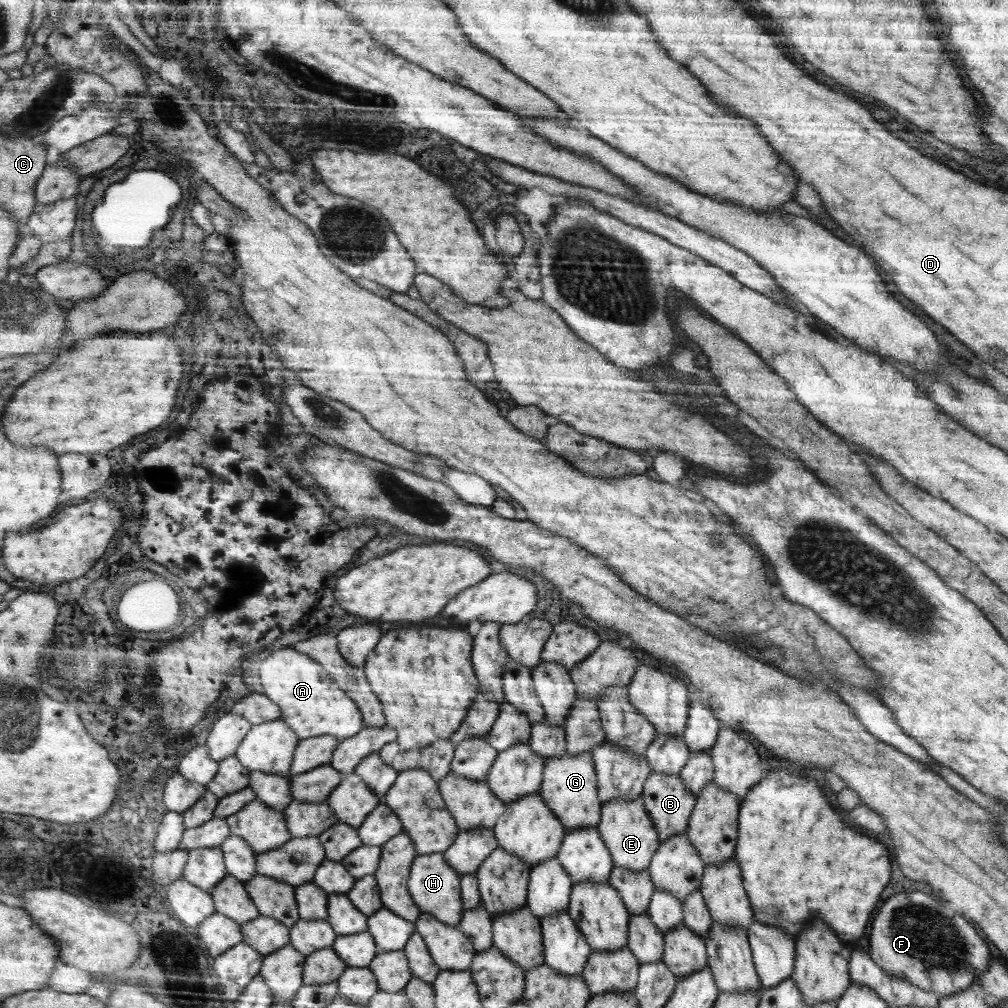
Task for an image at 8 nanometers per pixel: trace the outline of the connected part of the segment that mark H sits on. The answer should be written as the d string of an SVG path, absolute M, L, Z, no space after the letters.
M444 853L420 854L410 869L408 877L408 892L413 896L414 904L425 913L432 914L434 918L446 922L448 926L460 925L464 916L462 898L460 898L461 876L448 862L444 860Z

